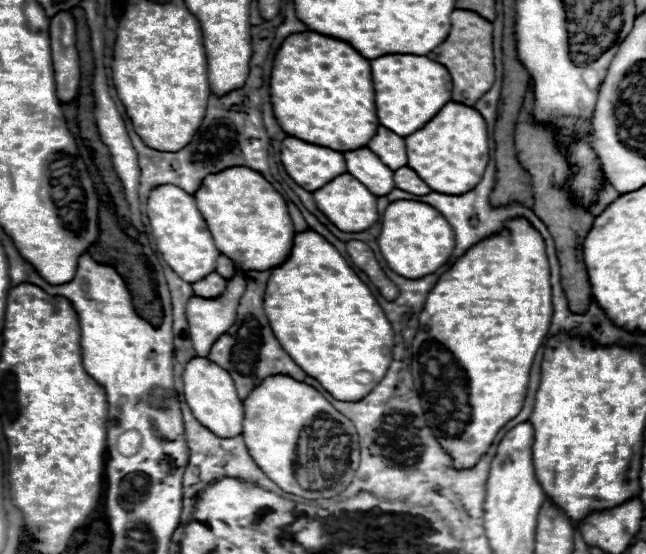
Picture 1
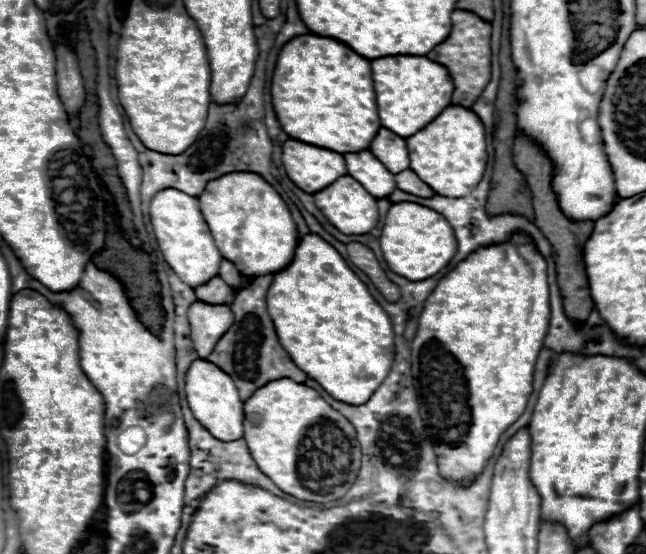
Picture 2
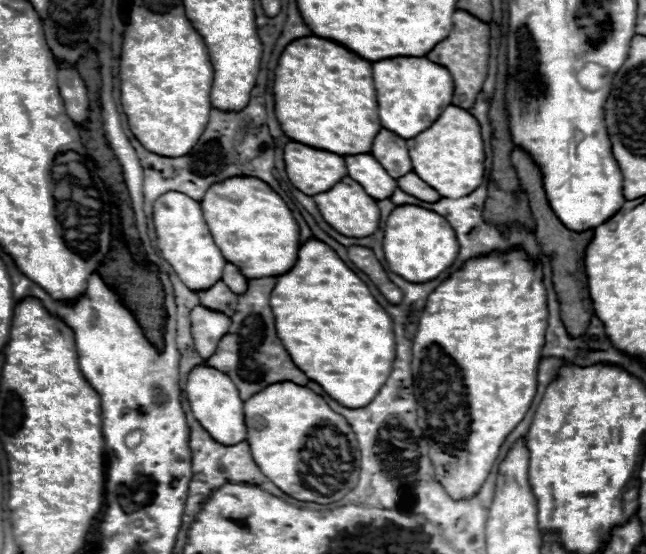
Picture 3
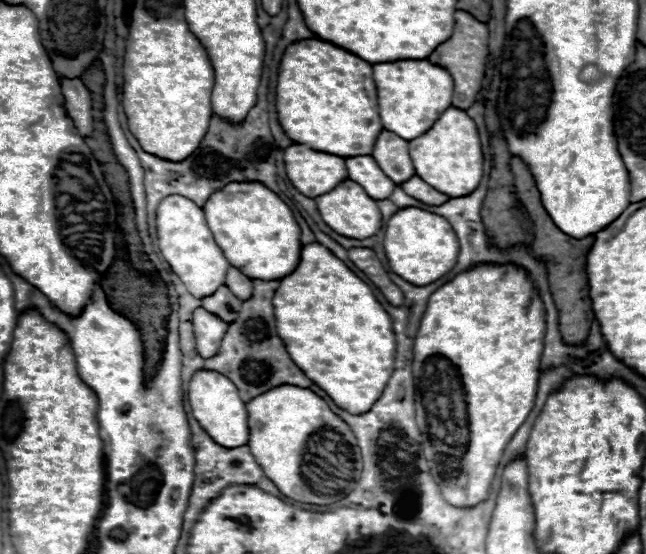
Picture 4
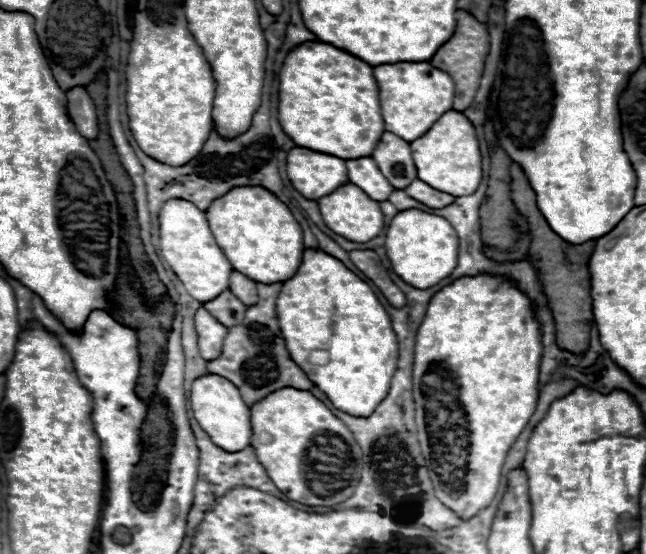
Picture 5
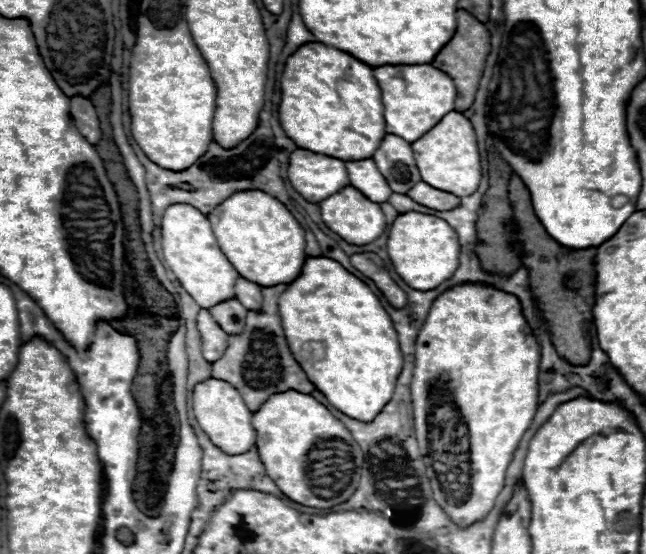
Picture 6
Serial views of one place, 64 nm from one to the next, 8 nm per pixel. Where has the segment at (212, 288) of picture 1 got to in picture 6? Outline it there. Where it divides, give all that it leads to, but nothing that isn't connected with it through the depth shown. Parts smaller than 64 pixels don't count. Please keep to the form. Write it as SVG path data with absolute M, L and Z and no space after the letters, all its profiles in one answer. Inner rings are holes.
M230 298L230 300L224 300L212 308L208 308L208 312L212 314L212 318L224 328L224 332L232 334L232 332L242 332L244 328L244 320L246 320L246 314L248 310L236 300L236 298Z

